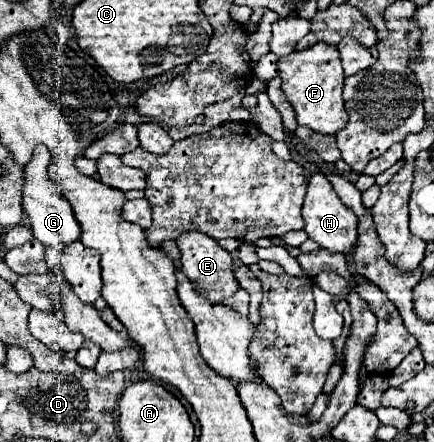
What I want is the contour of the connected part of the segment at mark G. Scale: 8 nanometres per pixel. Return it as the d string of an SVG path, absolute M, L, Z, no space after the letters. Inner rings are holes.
M36 145L32 159L24 167L24 187L22 187L22 209L26 211L30 219L30 227L34 237L42 245L70 245L80 239L80 227L74 217L74 211L66 197L58 191L56 183L48 177L48 167L50 163L50 151L44 145Z

